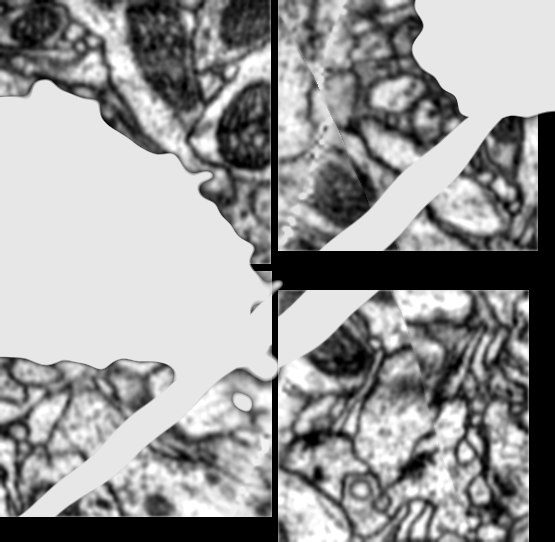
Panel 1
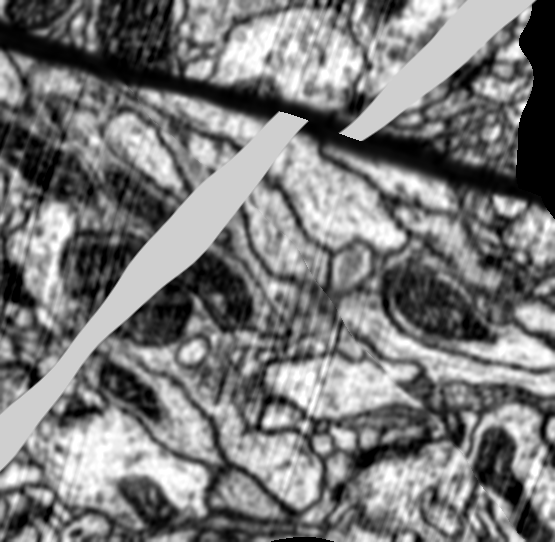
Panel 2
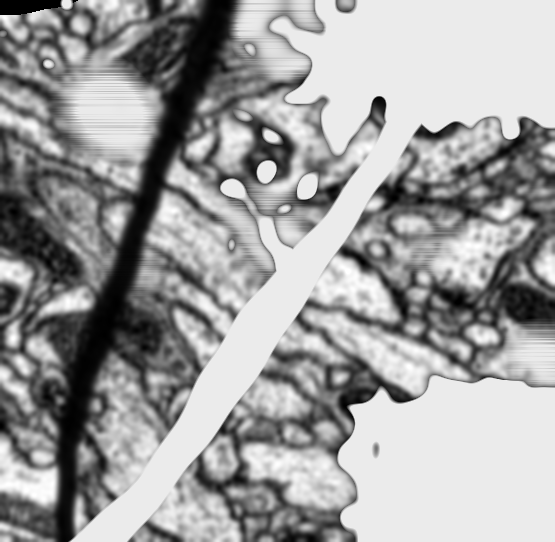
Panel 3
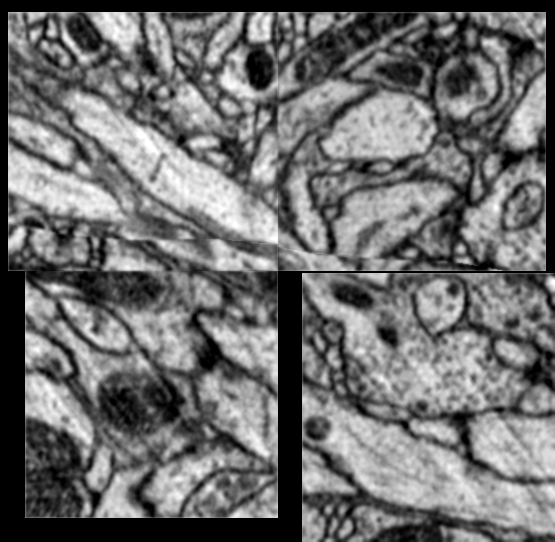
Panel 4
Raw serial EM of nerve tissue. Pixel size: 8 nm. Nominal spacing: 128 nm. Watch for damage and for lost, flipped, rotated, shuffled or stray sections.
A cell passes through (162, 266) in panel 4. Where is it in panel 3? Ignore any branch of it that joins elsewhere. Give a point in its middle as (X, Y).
(76, 300)

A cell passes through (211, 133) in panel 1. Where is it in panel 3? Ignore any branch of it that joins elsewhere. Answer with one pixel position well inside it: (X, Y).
(304, 140)

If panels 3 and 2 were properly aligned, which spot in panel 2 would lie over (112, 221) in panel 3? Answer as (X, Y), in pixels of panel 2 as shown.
(96, 115)

